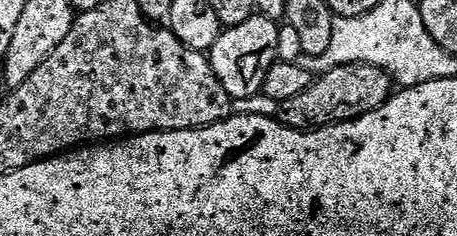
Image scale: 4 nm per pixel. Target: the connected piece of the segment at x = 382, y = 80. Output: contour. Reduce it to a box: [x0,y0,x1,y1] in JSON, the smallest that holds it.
[278,63,393,129]

